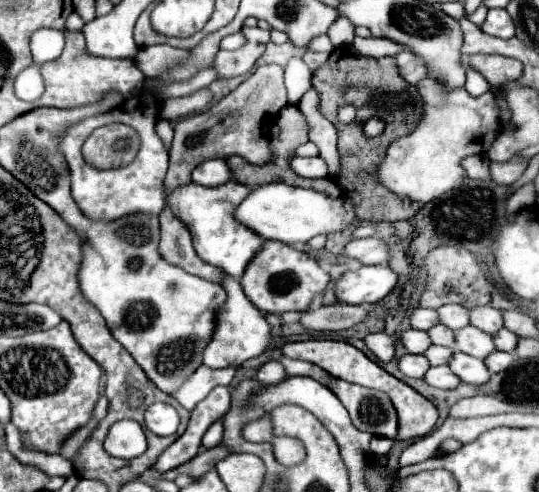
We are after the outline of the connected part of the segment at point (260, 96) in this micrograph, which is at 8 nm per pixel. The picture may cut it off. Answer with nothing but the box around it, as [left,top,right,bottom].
[164,65,288,189]

